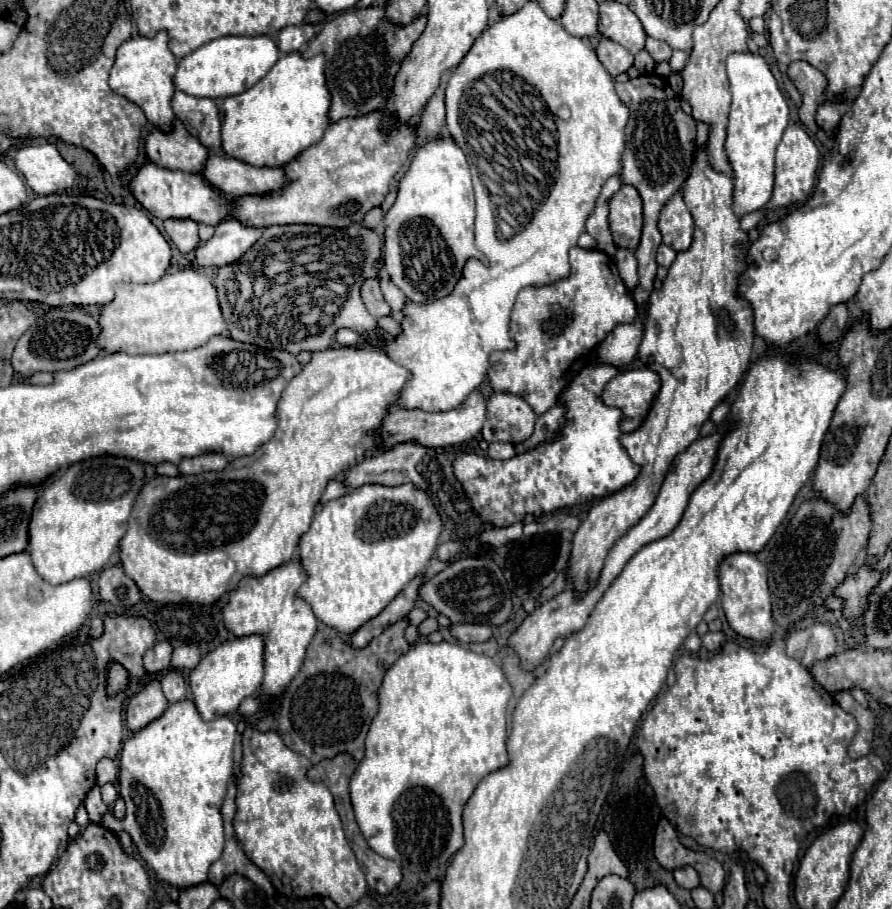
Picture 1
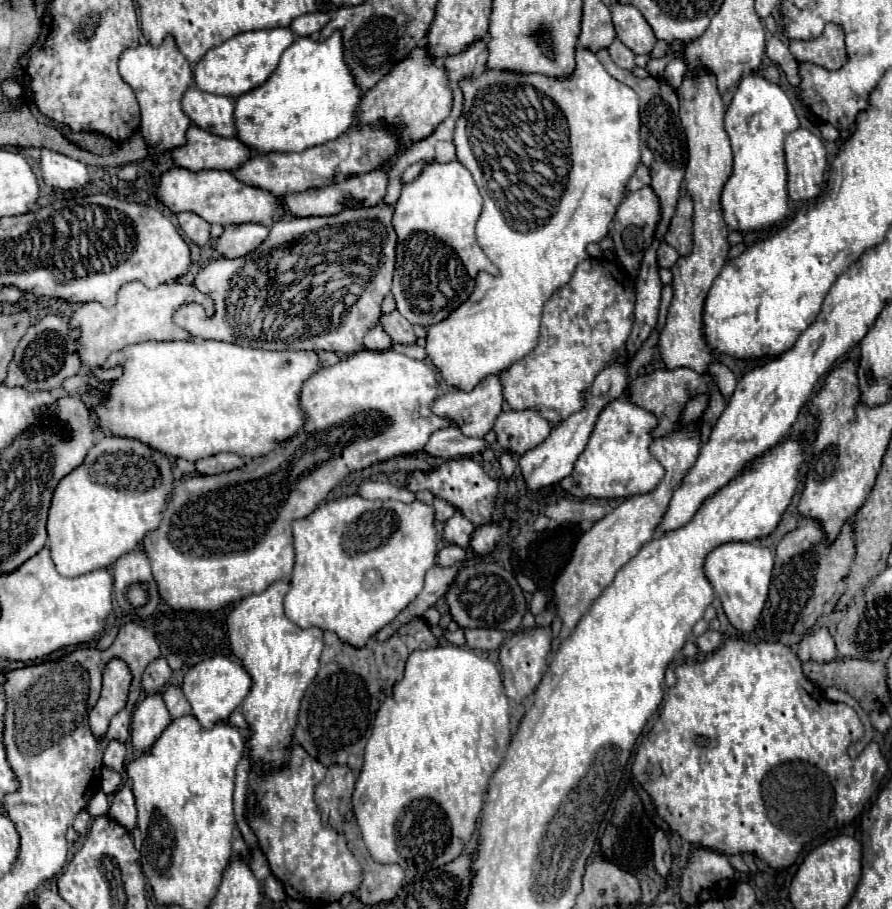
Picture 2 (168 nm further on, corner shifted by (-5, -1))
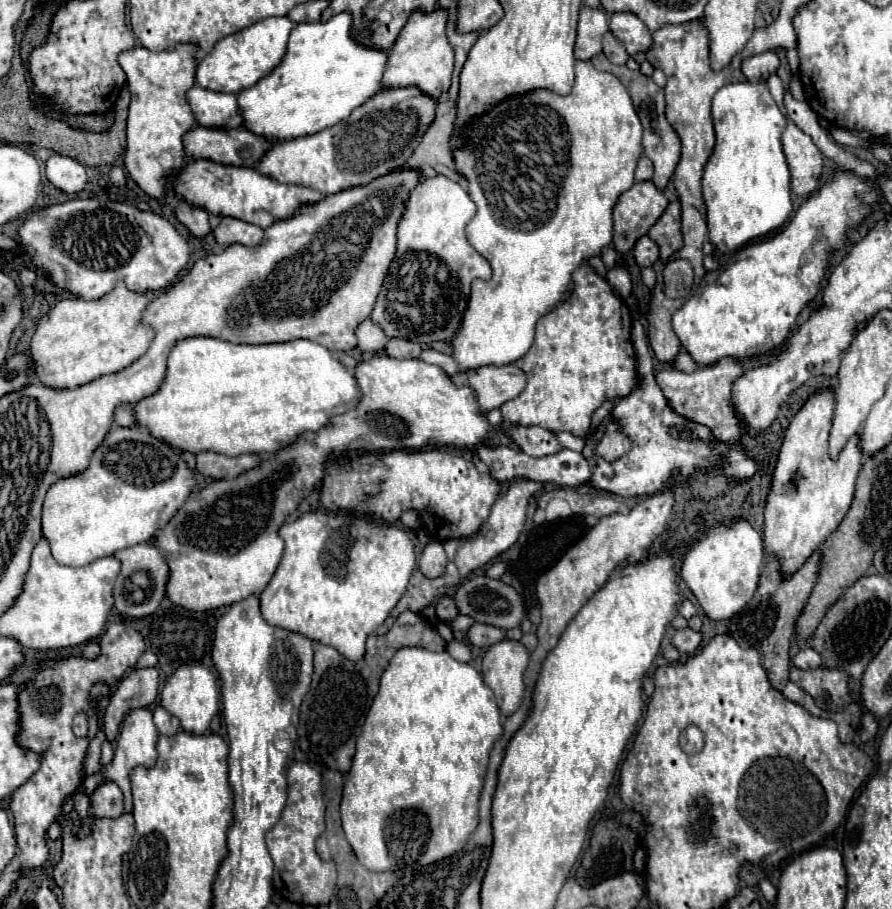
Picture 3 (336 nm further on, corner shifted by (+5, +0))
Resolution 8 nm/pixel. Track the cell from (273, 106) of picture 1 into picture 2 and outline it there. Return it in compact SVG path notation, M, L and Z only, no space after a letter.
M335 32L331 38L323 40L323 42L317 42L317 40L311 40L311 38L297 38L281 56L281 62L277 66L277 70L269 76L269 80L257 88L253 88L251 92L239 96L235 100L235 124L237 124L237 138L243 142L243 144L249 144L249 148L253 148L253 152L301 152L301 148L313 148L313 144L325 144L329 140L335 140L337 136L341 136L341 132L345 132L345 128L351 128L353 124L353 114L355 114L355 108L357 104L361 102L361 90L355 86L353 82L353 76L347 68L347 64L343 62L343 44L341 44L341 34Z

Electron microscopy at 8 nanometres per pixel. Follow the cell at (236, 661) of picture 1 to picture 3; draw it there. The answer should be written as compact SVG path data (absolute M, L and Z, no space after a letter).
M183 665L183 667L179 667L169 677L169 681L165 683L165 687L161 691L161 705L165 707L167 713L171 713L179 719L181 727L187 733L193 733L193 735L207 733L211 719L219 711L219 693L217 693L215 675L209 669L205 669L203 665Z

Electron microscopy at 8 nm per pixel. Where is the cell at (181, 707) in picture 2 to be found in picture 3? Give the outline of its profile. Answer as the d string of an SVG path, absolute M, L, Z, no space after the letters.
M161 705L155 707L153 721L155 721L155 727L159 729L161 735L175 735L179 731L179 719L169 715Z

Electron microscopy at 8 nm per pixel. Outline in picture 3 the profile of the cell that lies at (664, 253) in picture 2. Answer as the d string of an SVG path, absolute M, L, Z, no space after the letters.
M643 235L637 239L637 243L633 247L633 255L635 255L635 263L639 267L651 267L659 259L659 247L655 241L651 241L647 235Z

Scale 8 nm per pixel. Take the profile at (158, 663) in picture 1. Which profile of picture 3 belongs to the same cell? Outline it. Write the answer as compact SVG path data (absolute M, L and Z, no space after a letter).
M133 669L125 675L105 709L105 737L113 741L119 733L123 715L139 707L151 707L157 701L157 693L159 673L155 669Z

